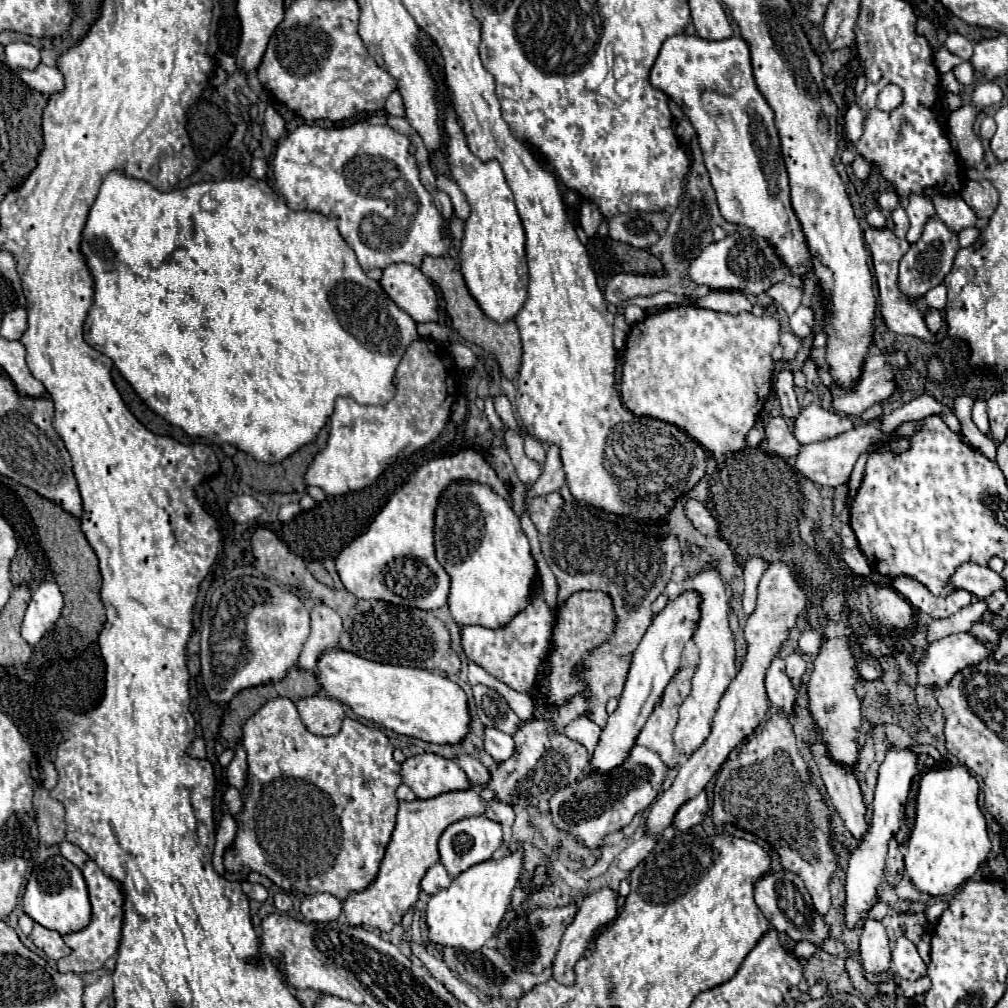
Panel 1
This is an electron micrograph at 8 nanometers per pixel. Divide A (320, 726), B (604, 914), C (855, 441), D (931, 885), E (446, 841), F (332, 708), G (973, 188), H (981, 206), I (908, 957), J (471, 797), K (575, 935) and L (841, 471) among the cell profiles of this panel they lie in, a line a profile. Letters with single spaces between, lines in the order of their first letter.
A F
B K
C L
D
E
G H
I
J

